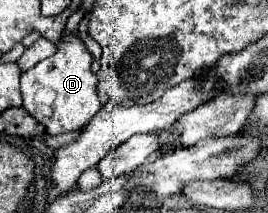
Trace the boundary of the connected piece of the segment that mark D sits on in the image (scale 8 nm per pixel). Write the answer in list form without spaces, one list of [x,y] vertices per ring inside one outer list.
[[[65,31],[59,41],[55,41],[55,47],[55,55],[39,61],[35,67],[21,73],[23,107],[29,111],[29,115],[39,119],[47,135],[81,129],[101,109],[101,101],[95,89],[97,75],[91,71],[93,55],[81,41],[79,33]]]

